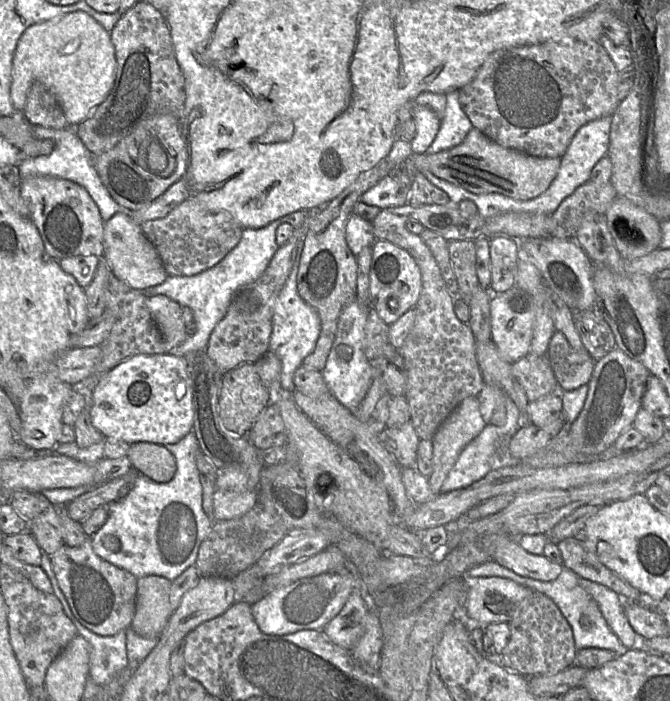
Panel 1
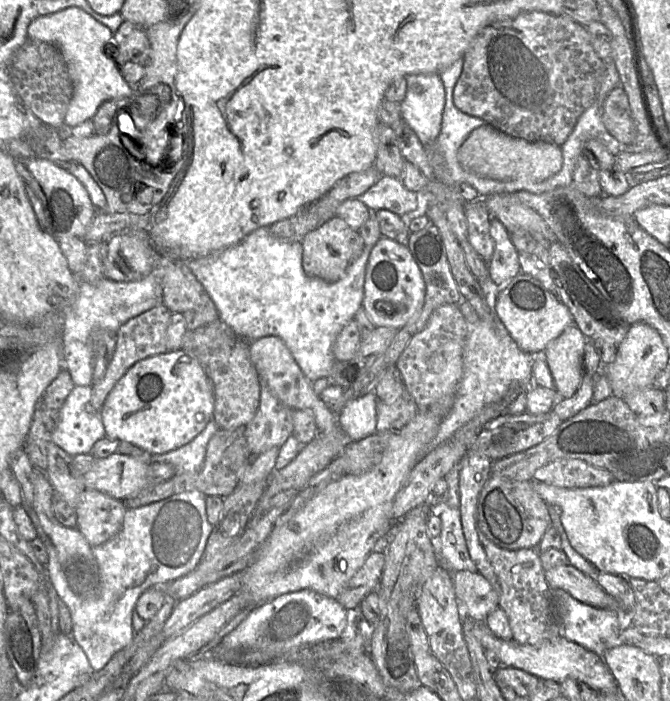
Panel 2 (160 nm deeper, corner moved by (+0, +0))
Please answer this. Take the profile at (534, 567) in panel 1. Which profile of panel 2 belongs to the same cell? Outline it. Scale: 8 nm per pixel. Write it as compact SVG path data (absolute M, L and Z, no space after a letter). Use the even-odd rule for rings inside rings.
M569 564L546 570L544 576L552 590L562 589L585 604L627 615L619 602L599 587L593 578Z

